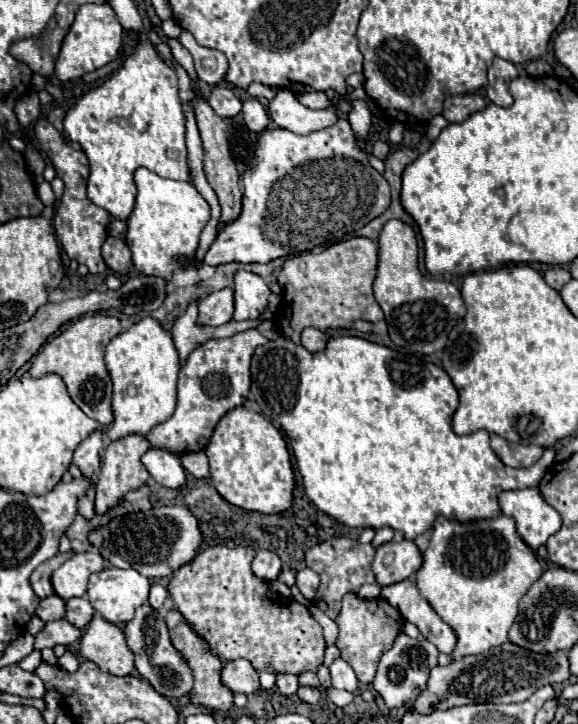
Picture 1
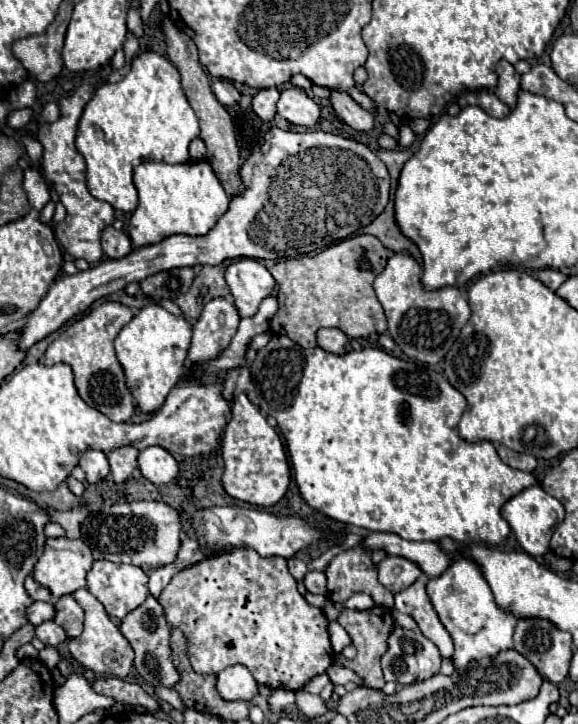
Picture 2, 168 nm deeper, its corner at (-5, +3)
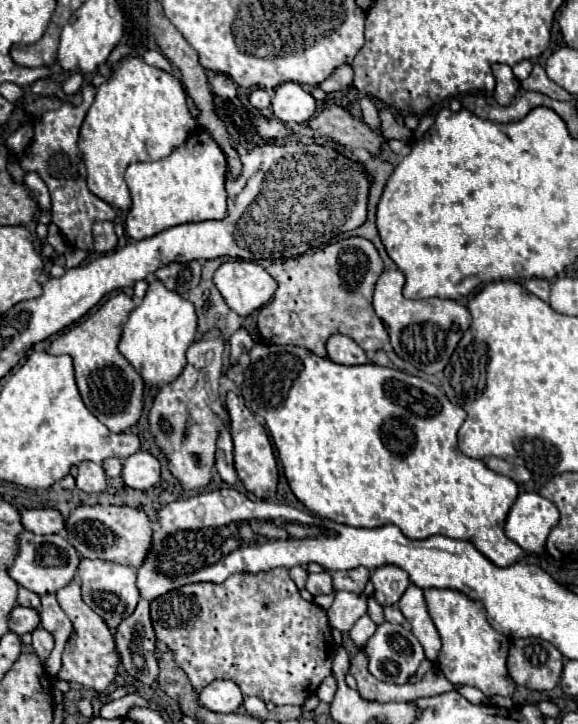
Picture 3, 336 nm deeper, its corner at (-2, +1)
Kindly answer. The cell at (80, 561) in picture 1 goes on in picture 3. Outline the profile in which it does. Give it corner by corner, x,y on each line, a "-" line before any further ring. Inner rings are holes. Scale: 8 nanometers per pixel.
20,531
18,535
18,555
14,563
8,567
8,575
22,587
34,591
36,595
56,593
62,585
68,585
78,569
78,553
76,549
60,535
36,535
30,531

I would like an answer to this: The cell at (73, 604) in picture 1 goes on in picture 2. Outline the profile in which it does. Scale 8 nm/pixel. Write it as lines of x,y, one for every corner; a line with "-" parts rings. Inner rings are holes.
63,595
55,601
55,623
65,627
69,637
79,637
83,633
83,609
73,595

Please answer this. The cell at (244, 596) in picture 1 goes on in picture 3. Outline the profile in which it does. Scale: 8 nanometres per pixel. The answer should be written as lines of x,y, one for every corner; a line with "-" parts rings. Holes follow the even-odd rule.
272,569
270,573
258,573
254,577
234,575
222,585
194,583
178,587
154,599
150,603
150,615
156,641
168,647
176,665
186,671
196,691
204,689
214,679
230,679
240,687
244,697
254,695
276,705
302,705
316,693
318,685
332,675
330,657
334,655
334,641
326,611
300,597
288,569

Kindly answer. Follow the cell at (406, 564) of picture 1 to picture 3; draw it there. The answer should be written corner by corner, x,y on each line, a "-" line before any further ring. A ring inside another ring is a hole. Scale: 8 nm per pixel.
384,565
372,573
372,585
376,591
376,601
382,607
388,607
400,601
402,593
410,585
410,579
404,569
398,569
396,565

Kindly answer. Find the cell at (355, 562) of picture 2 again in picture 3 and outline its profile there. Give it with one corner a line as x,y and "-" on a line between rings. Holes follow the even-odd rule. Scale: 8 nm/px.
358,567
358,569
350,569
350,571
334,571
332,579
334,579
336,591
362,593
370,579
370,571
366,567

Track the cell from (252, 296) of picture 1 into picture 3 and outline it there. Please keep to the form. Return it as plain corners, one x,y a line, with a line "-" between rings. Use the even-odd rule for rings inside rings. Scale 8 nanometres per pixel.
242,259
222,263
214,273
214,285
228,307
242,317
266,305
278,287
262,265

